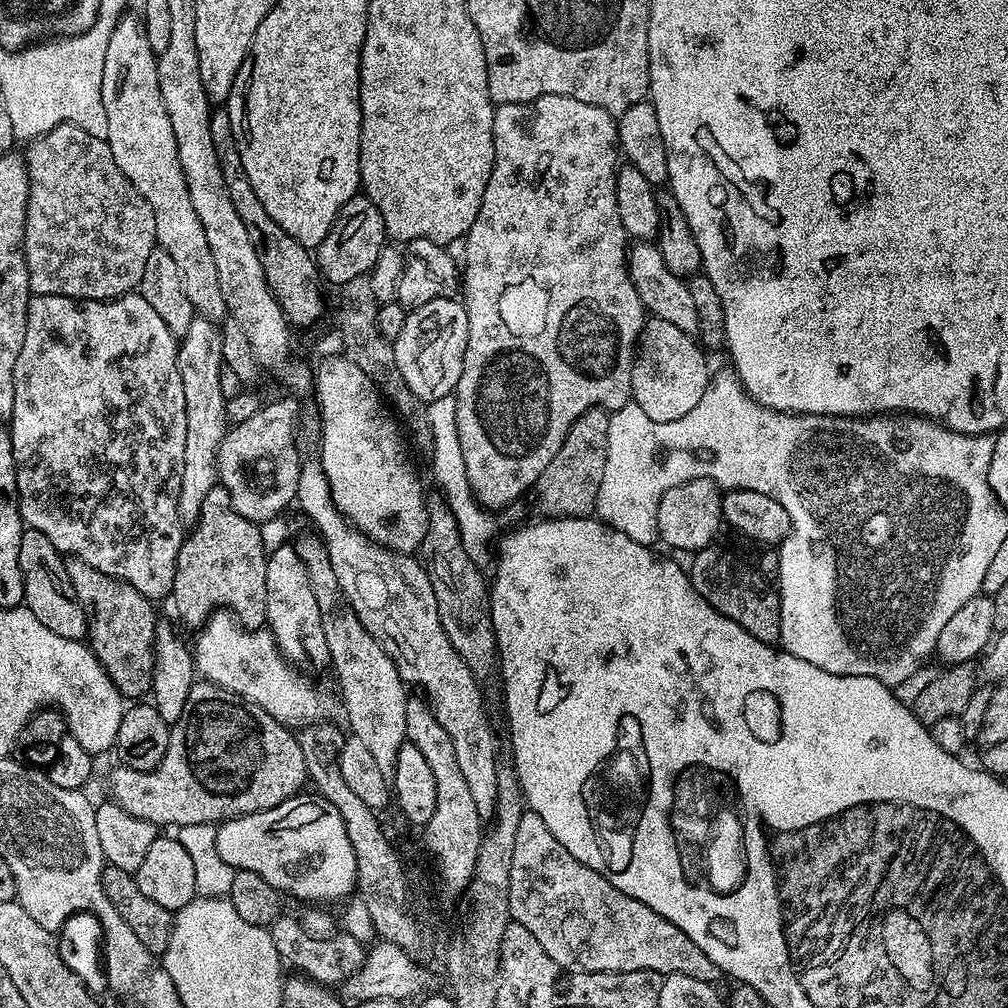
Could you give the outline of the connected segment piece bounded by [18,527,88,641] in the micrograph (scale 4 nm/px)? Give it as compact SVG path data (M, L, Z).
M25 527L22 538L18 542L18 566L22 570L22 582L24 583L24 604L46 626L54 630L54 634L62 634L62 638L83 641L88 634L88 615L84 612L84 605L78 602L74 594L74 586L70 586L70 574L66 574L66 560L60 551L42 534L42 530L34 530Z

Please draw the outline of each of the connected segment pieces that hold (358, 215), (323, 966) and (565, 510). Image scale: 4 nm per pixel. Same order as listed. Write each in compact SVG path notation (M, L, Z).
M357 194L350 198L350 202L346 202L346 206L340 208L326 238L322 238L320 245L315 248L314 259L319 275L327 283L329 280L335 286L342 286L350 282L350 278L367 276L385 246L384 219L382 214L378 214L378 206L374 206L368 196Z
M281 914L270 926L274 938L274 950L278 950L281 961L288 964L297 973L303 974L312 981L325 986L339 986L350 974L354 974L364 964L365 945L354 938L347 930L326 938L318 938L308 934L301 921L295 916Z
M591 408L570 426L558 454L554 454L554 462L550 462L550 466L542 470L534 485L536 508L541 517L591 517L595 513L598 486L602 486L602 474L606 470L610 434L608 417L609 413L605 409Z

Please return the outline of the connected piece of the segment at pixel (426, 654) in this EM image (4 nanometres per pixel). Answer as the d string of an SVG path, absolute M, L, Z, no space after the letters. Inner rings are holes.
M305 459L298 474L298 490L295 503L312 519L315 531L325 546L328 547L330 566L334 570L334 578L338 578L338 586L347 598L348 605L356 611L362 626L386 650L386 654L394 662L398 674L405 685L420 684L423 699L432 709L434 718L450 734L450 742L454 742L454 754L458 758L458 767L462 769L462 778L466 778L470 794L474 797L474 807L478 809L481 821L491 821L496 812L498 802L498 774L496 765L496 738L492 734L492 726L488 722L488 712L484 709L484 696L480 693L481 681L462 662L458 650L450 646L450 638L446 638L446 630L442 630L442 622L438 618L438 598L434 598L434 586L427 568L415 555L392 552L381 544L374 544L367 536L345 520L343 514L336 509L330 494L328 480L319 459Z

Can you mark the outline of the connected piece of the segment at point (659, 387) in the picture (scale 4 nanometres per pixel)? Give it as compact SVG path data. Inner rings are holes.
M649 317L638 341L638 349L632 363L632 400L654 422L672 422L694 410L705 394L711 379L711 367L705 358L703 347L693 338L671 325L665 319Z

